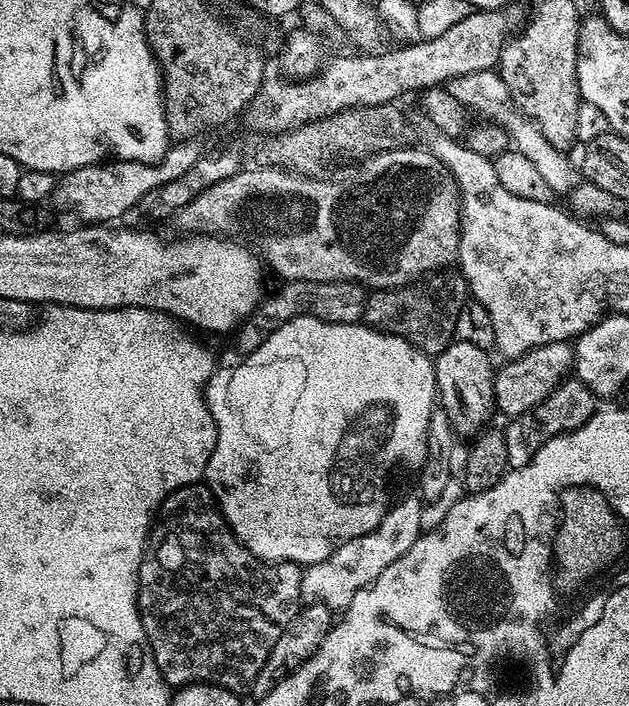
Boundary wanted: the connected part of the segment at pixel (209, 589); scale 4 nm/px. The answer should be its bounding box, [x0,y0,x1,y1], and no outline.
[138,543,305,690]

